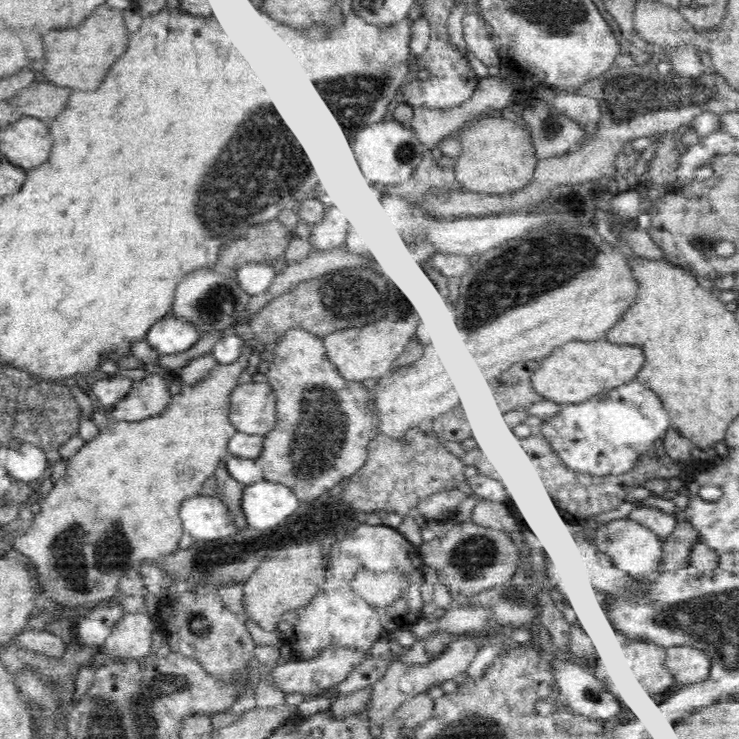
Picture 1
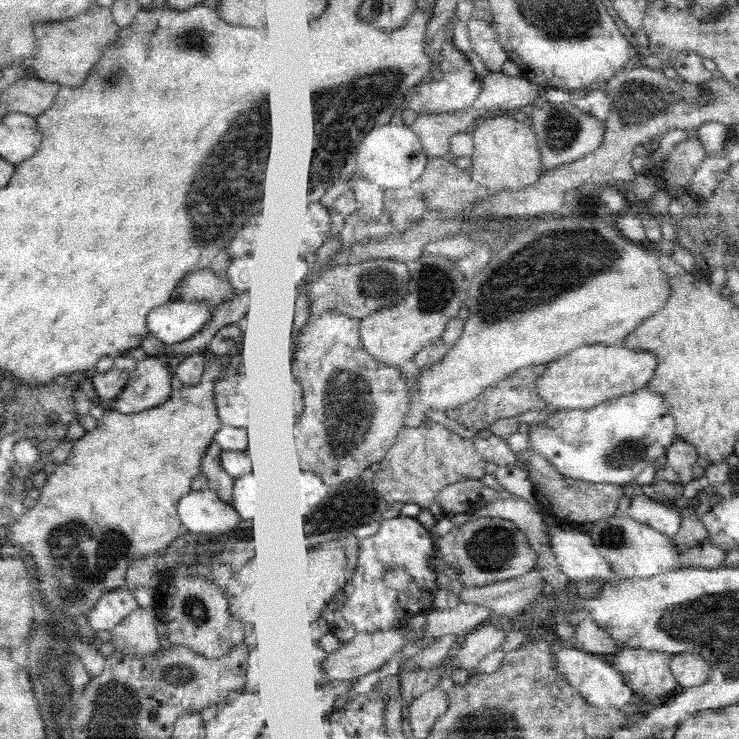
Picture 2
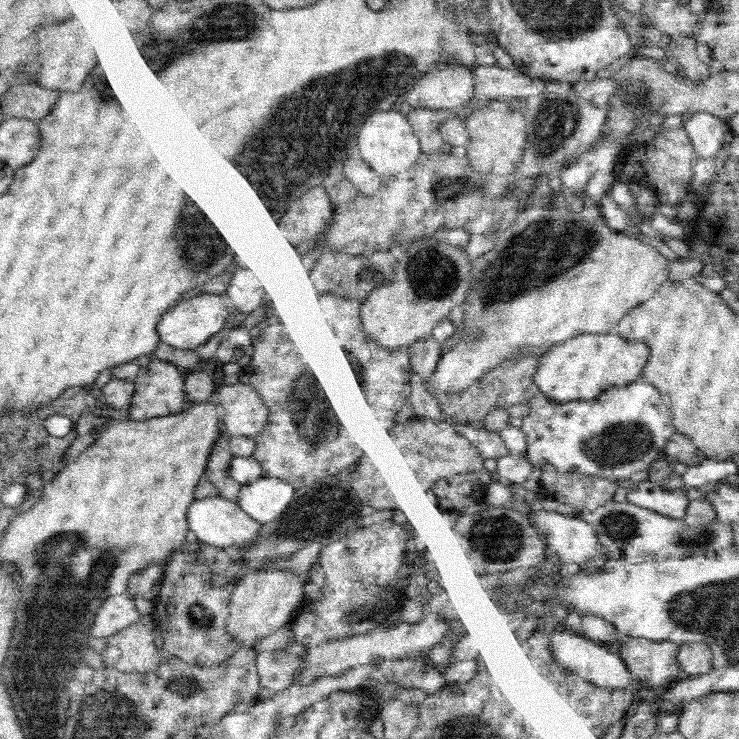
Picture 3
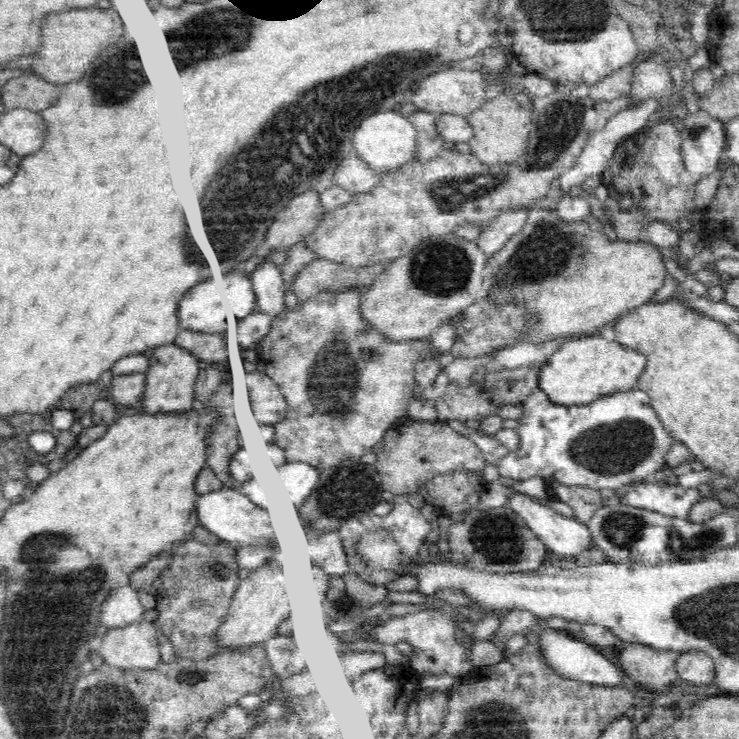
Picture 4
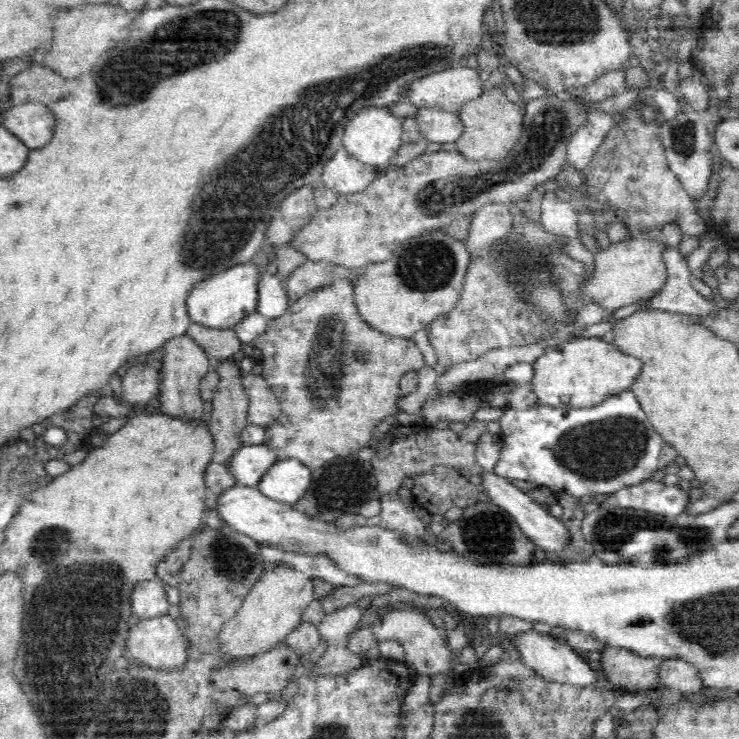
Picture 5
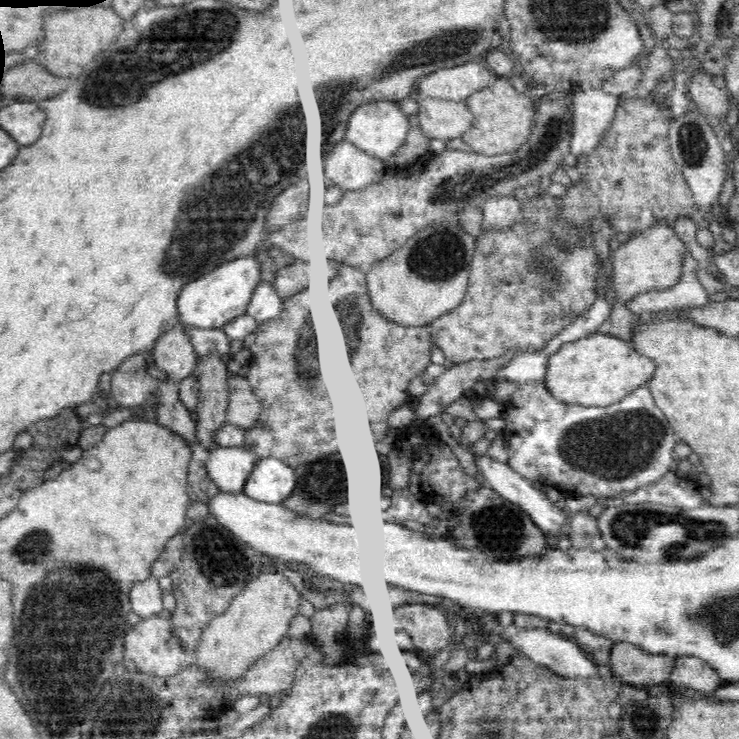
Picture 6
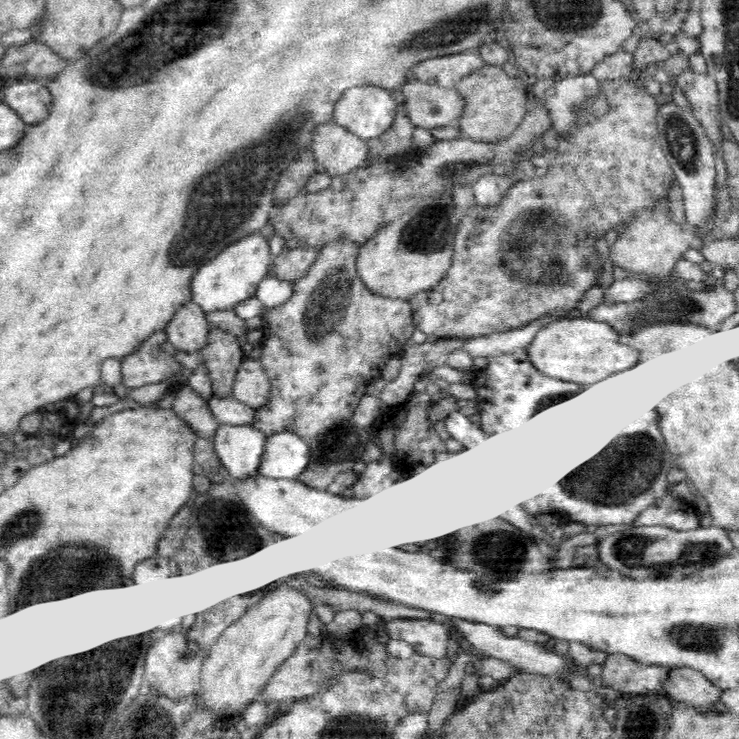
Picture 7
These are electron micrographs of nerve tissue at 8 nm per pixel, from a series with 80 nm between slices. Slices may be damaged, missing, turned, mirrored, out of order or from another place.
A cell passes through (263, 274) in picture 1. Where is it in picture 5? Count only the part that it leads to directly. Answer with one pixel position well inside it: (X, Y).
(272, 301)

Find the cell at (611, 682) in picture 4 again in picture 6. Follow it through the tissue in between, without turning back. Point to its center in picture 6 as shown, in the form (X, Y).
(565, 656)

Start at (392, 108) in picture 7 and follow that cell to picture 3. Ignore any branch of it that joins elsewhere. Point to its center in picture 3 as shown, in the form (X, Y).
(388, 143)

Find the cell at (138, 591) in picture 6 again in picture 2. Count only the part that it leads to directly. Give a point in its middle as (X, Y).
(111, 609)

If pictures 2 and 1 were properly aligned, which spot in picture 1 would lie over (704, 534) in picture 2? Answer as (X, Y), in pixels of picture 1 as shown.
(702, 527)

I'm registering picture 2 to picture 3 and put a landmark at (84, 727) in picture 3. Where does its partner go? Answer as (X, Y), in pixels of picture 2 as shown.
(97, 714)

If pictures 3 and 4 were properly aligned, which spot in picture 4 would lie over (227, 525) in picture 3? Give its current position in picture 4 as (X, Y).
(230, 519)

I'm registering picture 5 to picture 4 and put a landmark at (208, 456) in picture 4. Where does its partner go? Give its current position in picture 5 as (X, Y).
(218, 453)

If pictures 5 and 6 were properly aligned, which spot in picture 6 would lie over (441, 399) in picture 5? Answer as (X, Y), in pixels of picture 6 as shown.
(450, 397)

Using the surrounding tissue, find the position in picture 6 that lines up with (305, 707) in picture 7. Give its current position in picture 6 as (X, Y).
(295, 700)

